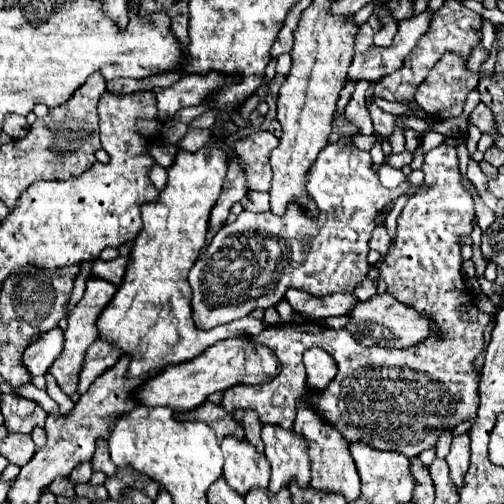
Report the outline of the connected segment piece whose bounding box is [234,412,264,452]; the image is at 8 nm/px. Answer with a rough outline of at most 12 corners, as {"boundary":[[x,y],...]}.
{"boundary":[[234,412],[246,432],[246,440],[264,452],[260,416],[256,412]]}

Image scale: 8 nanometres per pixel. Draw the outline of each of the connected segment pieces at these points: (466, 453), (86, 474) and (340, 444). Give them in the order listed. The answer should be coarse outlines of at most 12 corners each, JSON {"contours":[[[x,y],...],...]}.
{"contours":[[[454,436],[446,460],[456,488],[468,472],[470,436]],[[90,462],[72,470],[70,480],[76,484],[88,482],[92,476]],[[300,404],[294,432],[308,440],[312,488],[348,502],[360,476],[348,442]]]}

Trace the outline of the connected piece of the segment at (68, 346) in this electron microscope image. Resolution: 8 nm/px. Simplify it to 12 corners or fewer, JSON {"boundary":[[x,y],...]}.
{"boundary":[[92,276],[72,308],[50,372],[68,396],[116,286]]}

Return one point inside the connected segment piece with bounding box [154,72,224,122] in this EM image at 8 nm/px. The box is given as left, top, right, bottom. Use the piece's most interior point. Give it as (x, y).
(190, 90)

